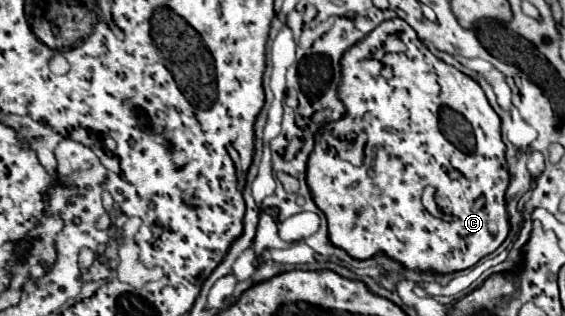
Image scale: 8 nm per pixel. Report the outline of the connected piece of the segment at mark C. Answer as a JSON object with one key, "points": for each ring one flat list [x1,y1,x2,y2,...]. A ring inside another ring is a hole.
{"points":[[402,18,382,22,360,42,352,44,344,52,340,66,342,80,338,84,338,98,344,104,346,114,338,122,334,122,334,128,338,128,338,134,342,134,342,138,350,138,364,128,368,134,368,142,364,148,366,158,362,166,340,160,338,152,332,146,314,148,308,158,306,184,316,206,326,214,330,242,336,248,346,250,356,260,368,260,376,254,384,254,414,272,442,276,476,266,484,256,492,254,510,234,510,218,506,212,506,190,510,184,510,172,506,164,506,144,502,140,502,122,490,106,480,84,458,68,436,58,428,50,428,46,416,36,414,28,408,26],[398,34,410,36,404,50,400,50,402,54,392,54,390,42,396,42],[442,106,460,112,472,124,476,136,474,154,460,152,444,138,438,126,438,110],[436,184,442,184,442,194,440,188,436,194,436,198,440,200,438,208,442,212,442,218,434,218,420,202,422,190],[358,208,362,210,360,216,356,216]]}

